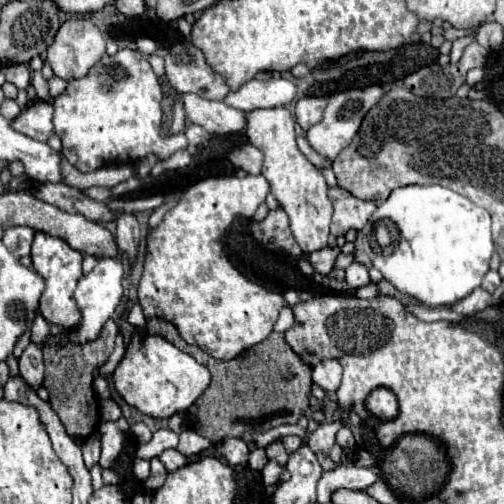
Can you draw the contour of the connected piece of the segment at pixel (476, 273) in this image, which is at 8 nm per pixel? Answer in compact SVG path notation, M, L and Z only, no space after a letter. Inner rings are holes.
M414 184L392 190L390 198L372 214L362 234L372 266L378 268L402 294L436 308L462 300L480 286L484 274L490 270L490 258L494 252L490 228L492 218L486 208L470 202L466 196L444 186ZM382 218L392 220L400 232L398 246L390 254L376 252L370 244L372 226Z

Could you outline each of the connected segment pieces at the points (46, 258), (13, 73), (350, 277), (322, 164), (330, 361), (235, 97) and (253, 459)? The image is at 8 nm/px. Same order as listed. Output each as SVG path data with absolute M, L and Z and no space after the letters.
M36 232L34 244L32 244L32 264L34 270L44 278L46 290L40 298L40 314L56 326L62 326L66 330L72 330L80 324L82 314L74 300L74 288L78 280L82 278L82 254L78 250L72 250L62 238L50 236L46 232Z
M12 64L6 68L6 80L16 84L18 90L24 90L30 84L30 66L28 64Z
M352 262L348 268L346 268L346 282L348 286L352 288L360 288L360 286L366 286L370 282L370 276L368 276L368 268L360 262Z
M298 136L296 142L298 142L298 148L302 150L302 154L304 154L314 166L318 166L318 168L330 168L330 166L332 166L332 160L328 160L326 156L320 156L320 154L308 144L308 140L306 140L304 136Z
M326 358L320 364L314 366L314 374L312 380L322 386L326 392L334 394L340 386L342 380L342 364L336 358Z
M286 78L270 80L248 80L236 92L230 90L224 98L224 104L238 108L242 112L252 112L260 108L286 106L294 100L296 86Z
M254 448L250 452L250 468L252 470L262 470L266 466L266 462L268 462L268 458L266 458L264 448Z

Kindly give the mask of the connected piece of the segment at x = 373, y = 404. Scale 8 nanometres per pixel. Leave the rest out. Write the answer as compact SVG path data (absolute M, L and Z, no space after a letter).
M376 388L366 398L366 410L378 420L392 420L398 416L398 400L388 388Z

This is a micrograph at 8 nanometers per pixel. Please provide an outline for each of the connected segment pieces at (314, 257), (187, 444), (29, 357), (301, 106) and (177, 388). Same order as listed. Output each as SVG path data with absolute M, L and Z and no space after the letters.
M326 246L326 248L318 250L318 252L312 252L310 254L310 262L312 262L314 270L318 270L320 274L330 274L332 268L334 268L334 264L336 264L338 254L340 254L338 246L332 246L332 248Z
M184 430L184 432L180 434L178 450L180 450L182 454L198 454L198 452L210 448L210 446L214 446L214 442L208 440L208 438L204 438L204 436L200 436L200 434L194 432L194 430Z
M30 342L28 348L20 356L20 376L36 390L44 378L44 360L42 348L36 342Z
M308 96L308 98L298 100L298 104L296 104L296 120L302 126L302 130L308 130L310 126L322 122L326 104L328 104L328 100L318 98L318 96Z
M132 336L124 358L114 370L114 386L120 396L152 418L170 418L172 414L184 414L210 386L210 372L198 364L190 354L178 350L174 344L160 336Z

